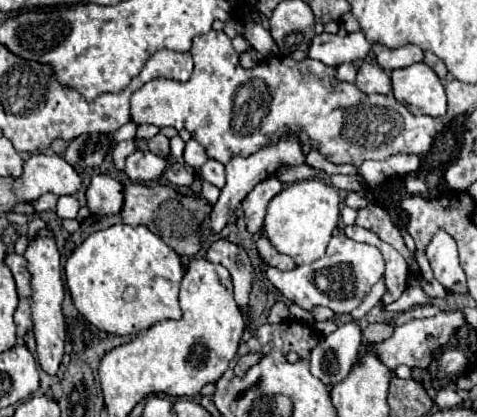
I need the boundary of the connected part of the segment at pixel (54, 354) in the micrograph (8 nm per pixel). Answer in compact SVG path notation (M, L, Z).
M49 231L39 233L35 239L29 241L29 249L25 253L25 259L29 261L29 273L31 273L31 285L33 285L33 329L35 329L35 341L37 341L37 359L41 369L47 375L57 375L59 365L63 359L63 345L65 345L65 319L61 311L63 301L63 281L61 281L61 265L59 265L59 251L55 245L55 239Z

